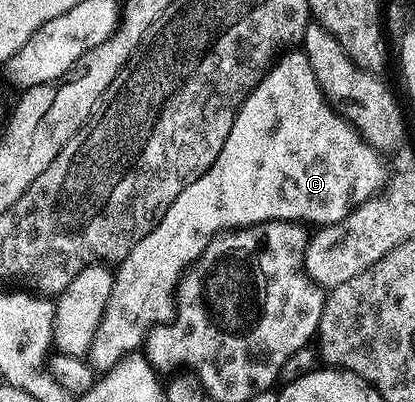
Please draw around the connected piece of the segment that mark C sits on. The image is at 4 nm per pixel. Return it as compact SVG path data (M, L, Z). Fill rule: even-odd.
M302 50L285 53L266 72L267 69L238 101L239 109L237 104L223 144L211 164L188 180L181 194L162 209L161 215L137 241L133 250L129 250L124 260L118 261L113 272L109 302L91 343L89 363L93 369L106 370L119 360L130 357L134 353L131 351L146 341L152 328L166 325L174 317L179 278L207 249L208 240L232 230L272 222L298 222L303 226L336 224L384 187L389 176L389 172L383 169L384 157L327 103L309 66L309 58Z

